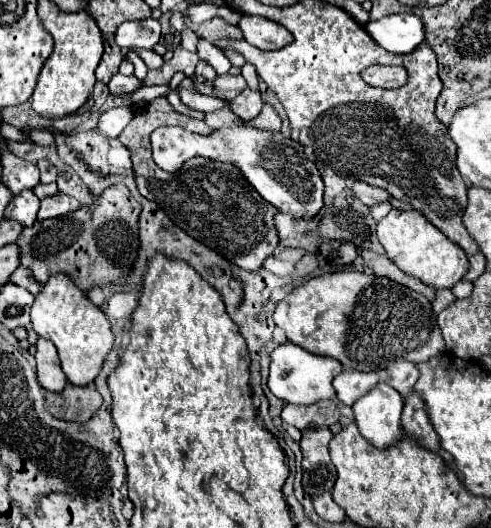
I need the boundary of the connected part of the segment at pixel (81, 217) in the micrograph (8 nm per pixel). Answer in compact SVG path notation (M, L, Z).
M123 183L111 185L97 199L97 205L81 207L81 209L67 213L63 217L37 221L33 227L23 227L23 231L17 239L17 247L21 253L19 263L23 267L29 267L41 285L47 283L47 279L51 275L59 275L59 273L71 277L71 281L77 283L77 287L81 291L87 291L91 287L101 287L105 283L121 283L137 257L137 249L139 249L137 217L139 217L139 213L141 213L141 205L131 197L129 189Z

